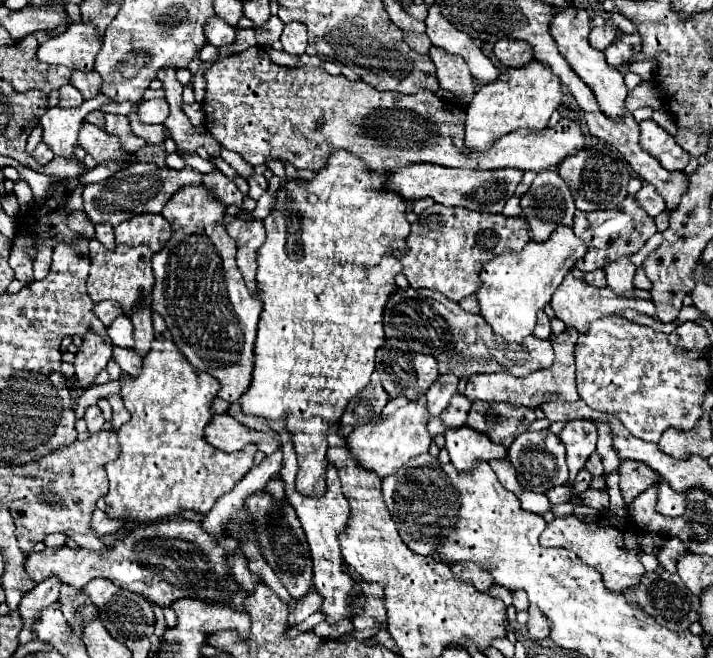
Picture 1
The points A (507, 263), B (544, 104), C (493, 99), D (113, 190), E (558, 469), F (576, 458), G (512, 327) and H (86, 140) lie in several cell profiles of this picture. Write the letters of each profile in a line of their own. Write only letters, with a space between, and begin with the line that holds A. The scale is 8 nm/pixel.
A G
B C
D
E
F
H

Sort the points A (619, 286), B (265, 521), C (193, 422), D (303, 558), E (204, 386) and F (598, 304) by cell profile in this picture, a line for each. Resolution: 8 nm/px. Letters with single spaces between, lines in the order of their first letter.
A
B D
C E
F

